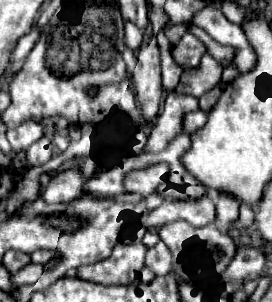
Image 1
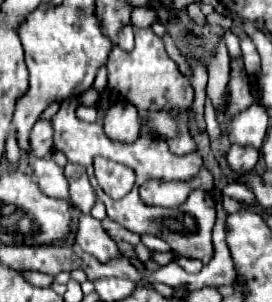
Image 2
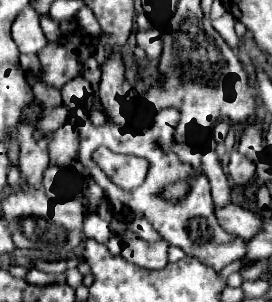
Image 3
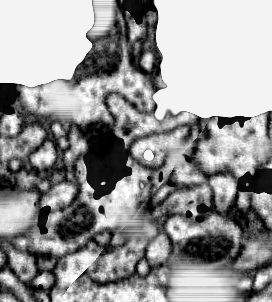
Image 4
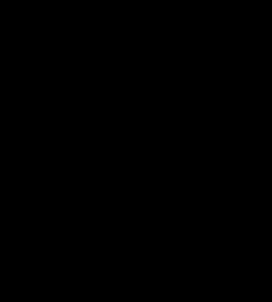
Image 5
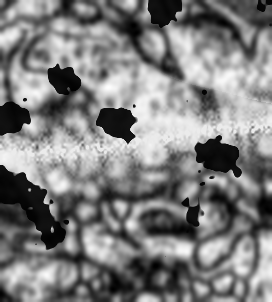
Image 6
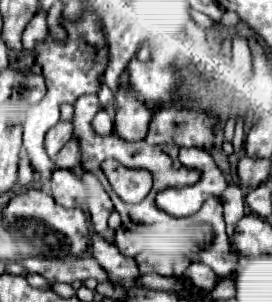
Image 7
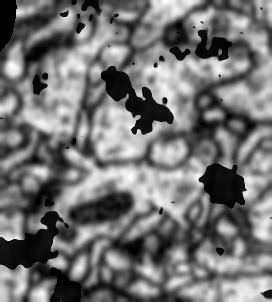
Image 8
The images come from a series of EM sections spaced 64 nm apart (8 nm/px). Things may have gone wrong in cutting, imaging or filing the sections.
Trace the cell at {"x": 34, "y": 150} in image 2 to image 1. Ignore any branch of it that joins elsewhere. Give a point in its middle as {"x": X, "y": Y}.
{"x": 194, "y": 121}

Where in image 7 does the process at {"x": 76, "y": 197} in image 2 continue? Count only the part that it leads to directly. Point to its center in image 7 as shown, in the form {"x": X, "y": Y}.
{"x": 98, "y": 203}

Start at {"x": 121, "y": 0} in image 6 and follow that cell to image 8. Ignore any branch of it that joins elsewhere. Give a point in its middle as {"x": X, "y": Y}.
{"x": 128, "y": 17}

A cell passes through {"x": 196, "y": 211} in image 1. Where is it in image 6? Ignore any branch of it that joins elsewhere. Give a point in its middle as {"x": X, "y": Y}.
{"x": 58, "y": 180}

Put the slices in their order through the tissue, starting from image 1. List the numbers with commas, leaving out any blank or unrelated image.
1, 4, 3, 7, 2, 8, 6

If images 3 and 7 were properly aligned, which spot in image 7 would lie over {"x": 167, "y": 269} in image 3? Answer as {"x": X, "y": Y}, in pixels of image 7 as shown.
{"x": 178, "y": 277}

